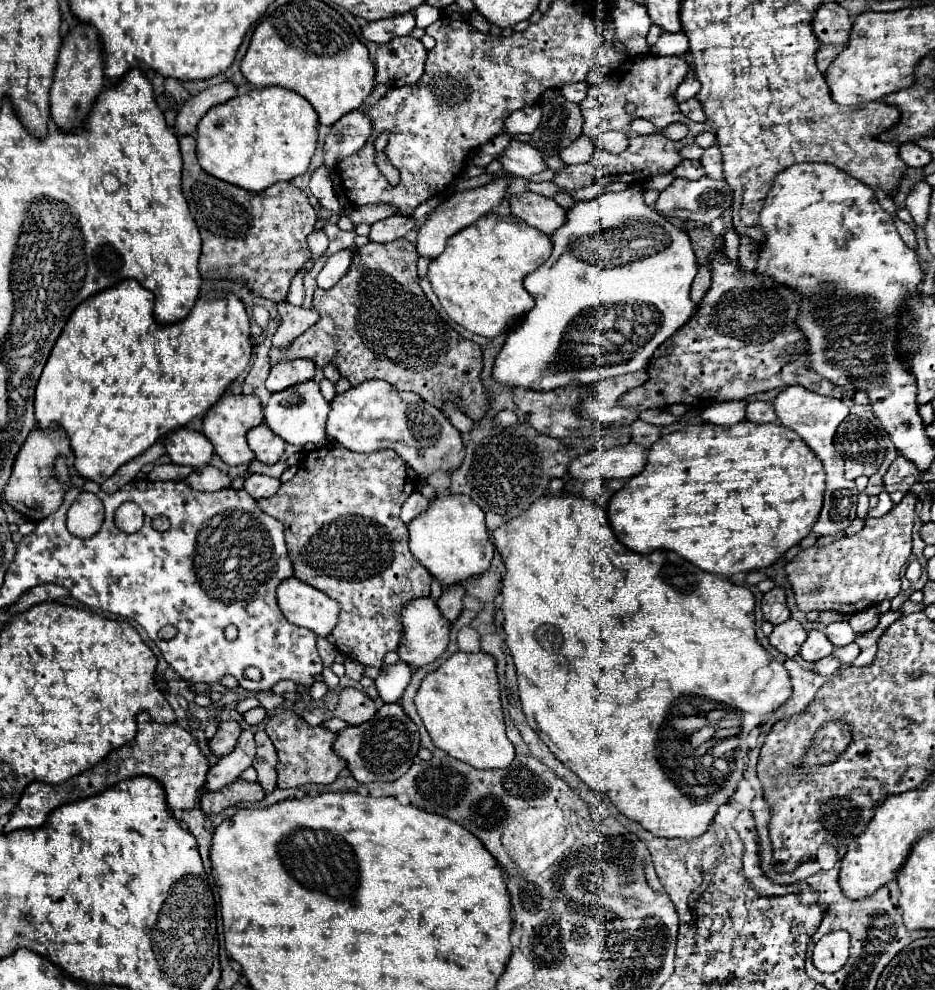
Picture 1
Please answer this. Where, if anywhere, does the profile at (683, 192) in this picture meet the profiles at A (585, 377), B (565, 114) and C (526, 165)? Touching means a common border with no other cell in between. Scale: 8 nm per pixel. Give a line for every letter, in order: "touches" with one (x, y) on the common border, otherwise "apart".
A: touches (657, 212)
B: apart
C: apart

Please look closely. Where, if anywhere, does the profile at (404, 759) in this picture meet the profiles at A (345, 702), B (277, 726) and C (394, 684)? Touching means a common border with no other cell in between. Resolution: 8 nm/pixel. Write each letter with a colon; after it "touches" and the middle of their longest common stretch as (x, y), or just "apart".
A: touches (366, 720)
B: touches (338, 754)
C: touches (389, 702)

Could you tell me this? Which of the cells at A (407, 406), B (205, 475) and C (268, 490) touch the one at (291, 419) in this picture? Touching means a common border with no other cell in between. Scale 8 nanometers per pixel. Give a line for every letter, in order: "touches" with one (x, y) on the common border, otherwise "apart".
A: touches (327, 418)
B: apart
C: apart

